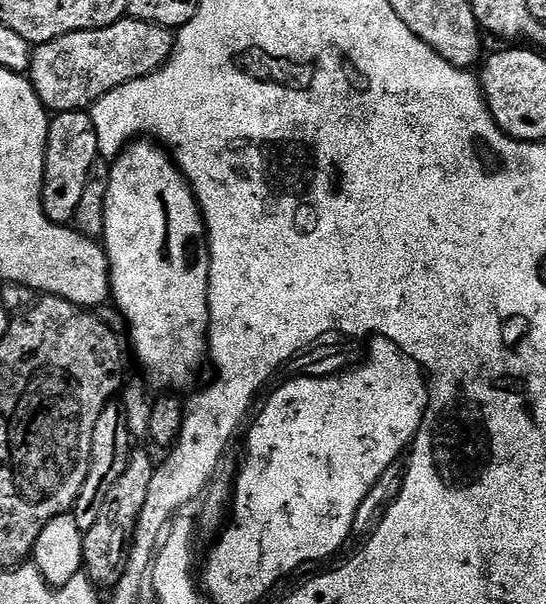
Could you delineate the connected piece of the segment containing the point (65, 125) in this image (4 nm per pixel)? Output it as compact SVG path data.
M77 109L67 113L54 113L50 117L50 130L46 140L46 166L42 184L42 206L44 215L53 225L69 226L76 215L76 207L84 196L84 183L92 163L99 160L96 127L89 112Z

